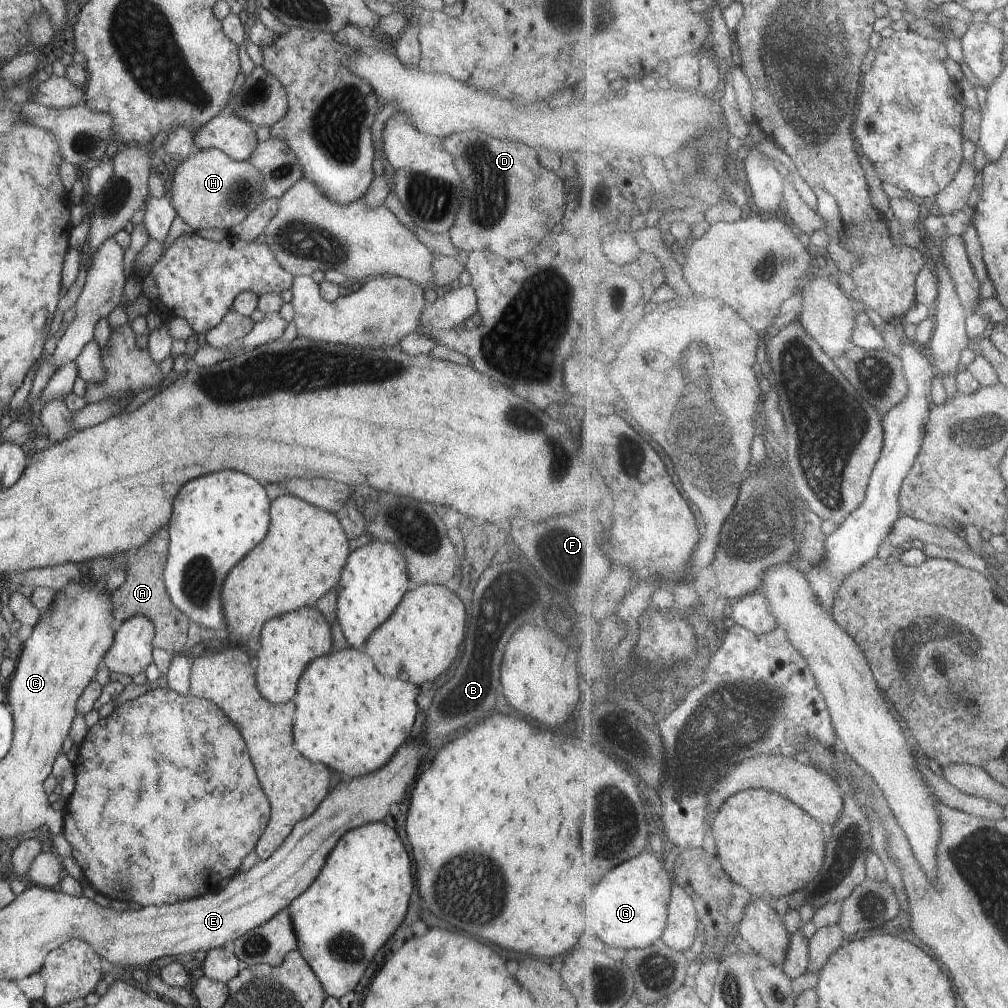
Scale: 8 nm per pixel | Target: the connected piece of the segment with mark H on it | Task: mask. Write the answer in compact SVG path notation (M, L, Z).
M218 148L194 149L174 169L170 203L194 232L203 228L229 230L265 199L262 174L247 161L234 161Z

